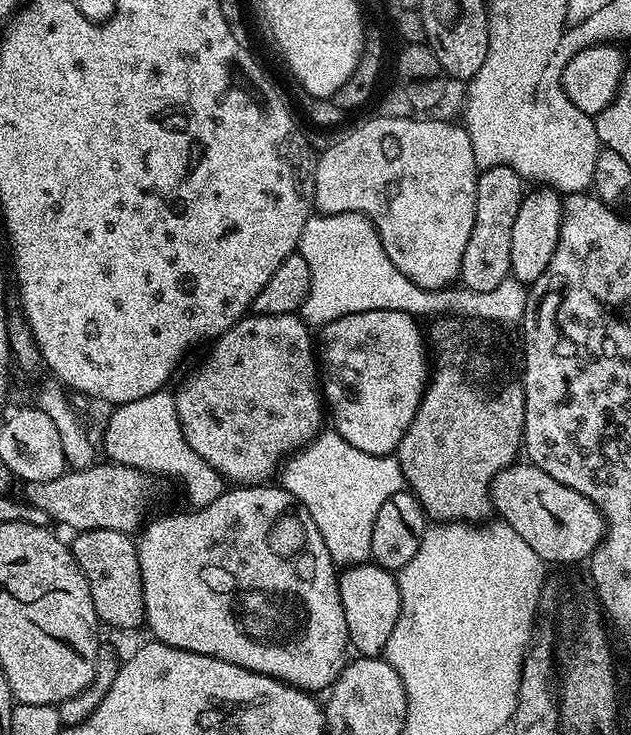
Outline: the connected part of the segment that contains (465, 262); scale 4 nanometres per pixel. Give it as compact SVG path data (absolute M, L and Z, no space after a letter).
M503 164L485 168L477 175L474 230L470 230L470 242L466 242L466 254L462 254L460 267L463 287L475 292L494 290L498 282L509 276L512 270L514 218L518 218L518 206L522 206L525 195L525 181L510 166Z

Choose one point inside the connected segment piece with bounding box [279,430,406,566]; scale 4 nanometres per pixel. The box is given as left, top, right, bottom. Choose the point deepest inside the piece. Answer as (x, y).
(342, 488)

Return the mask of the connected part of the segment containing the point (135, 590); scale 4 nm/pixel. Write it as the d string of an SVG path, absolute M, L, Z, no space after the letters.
M86 530L85 532L73 535L70 540L70 547L74 558L78 562L78 566L82 570L82 574L86 574L86 582L90 586L90 598L94 598L94 610L96 616L100 619L101 625L107 626L108 624L112 628L136 628L145 623L144 618L144 583L142 582L142 570L140 569L140 554L138 551L138 544L135 539L129 533L119 532L118 530Z

